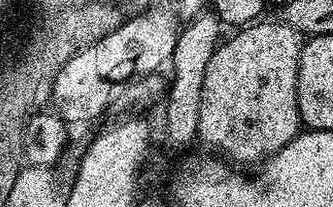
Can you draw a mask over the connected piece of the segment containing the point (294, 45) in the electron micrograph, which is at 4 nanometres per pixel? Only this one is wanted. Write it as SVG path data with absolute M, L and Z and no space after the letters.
M281 20L266 21L231 33L234 35L218 45L204 68L197 141L242 168L265 162L303 129L298 111L298 66L304 36Z

